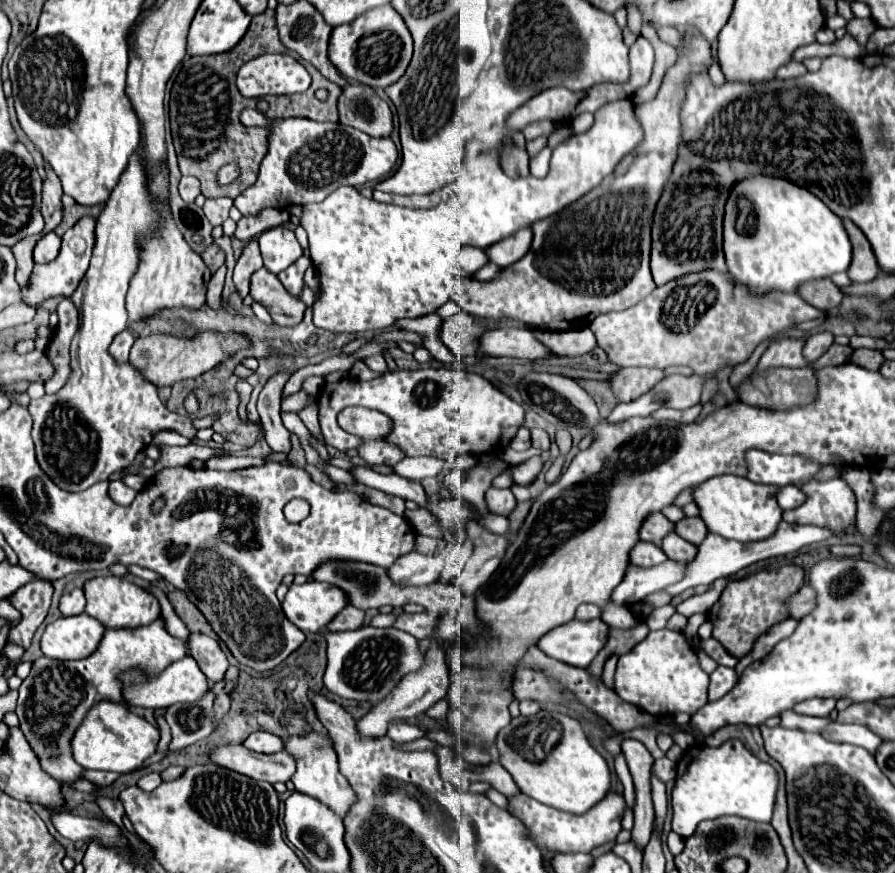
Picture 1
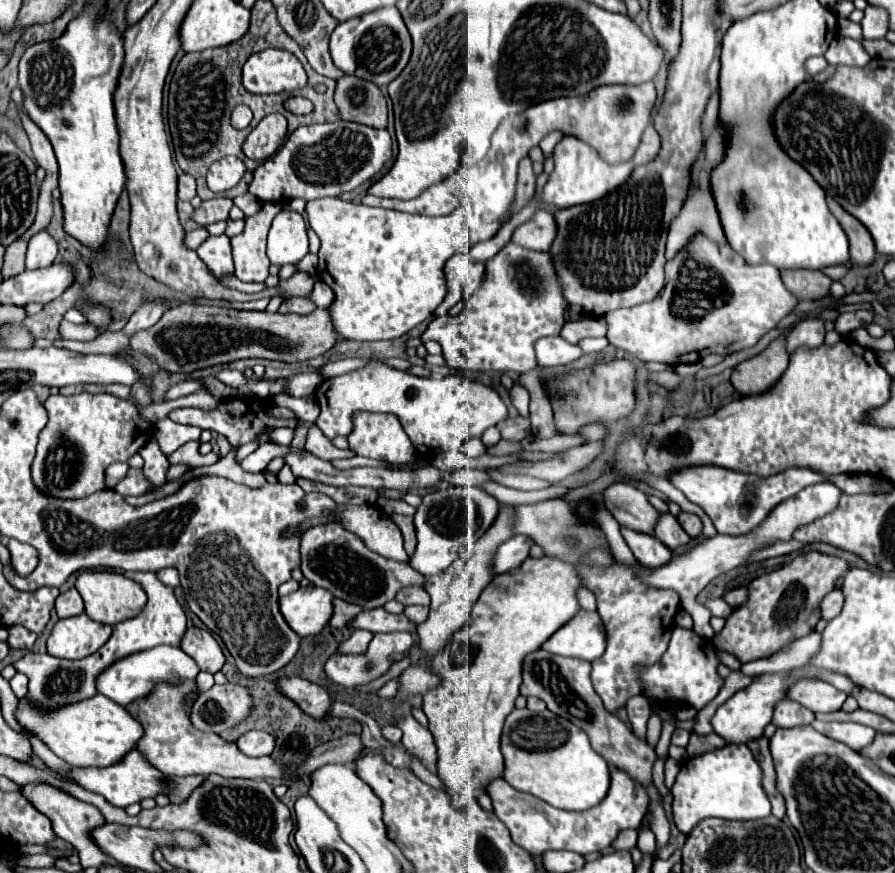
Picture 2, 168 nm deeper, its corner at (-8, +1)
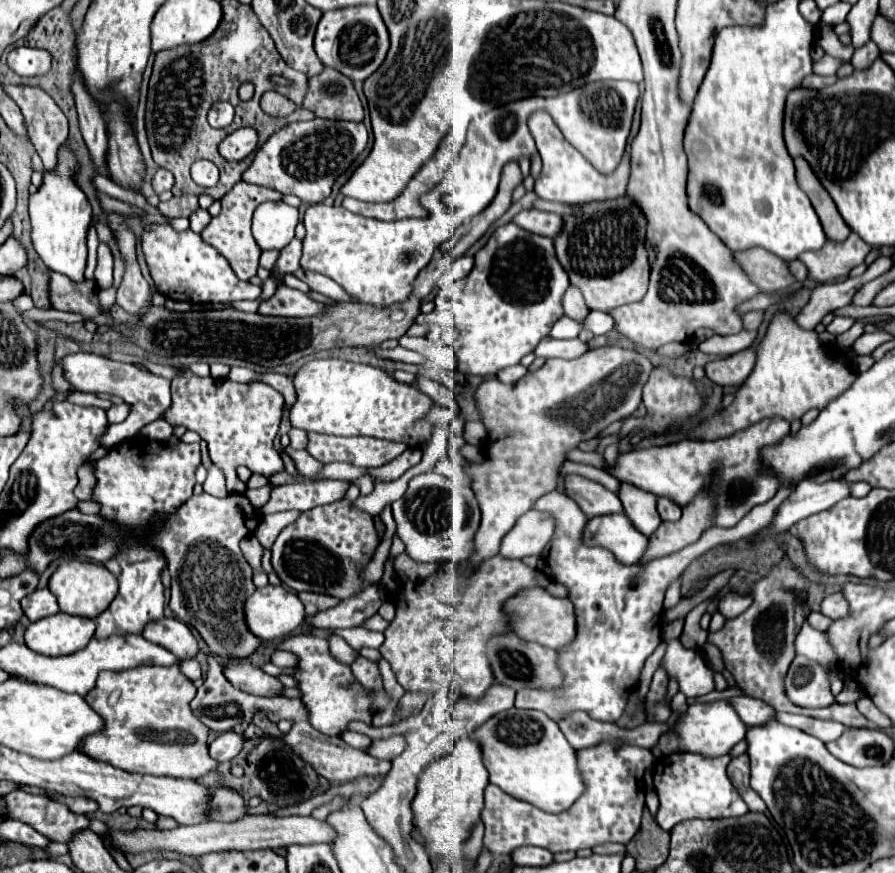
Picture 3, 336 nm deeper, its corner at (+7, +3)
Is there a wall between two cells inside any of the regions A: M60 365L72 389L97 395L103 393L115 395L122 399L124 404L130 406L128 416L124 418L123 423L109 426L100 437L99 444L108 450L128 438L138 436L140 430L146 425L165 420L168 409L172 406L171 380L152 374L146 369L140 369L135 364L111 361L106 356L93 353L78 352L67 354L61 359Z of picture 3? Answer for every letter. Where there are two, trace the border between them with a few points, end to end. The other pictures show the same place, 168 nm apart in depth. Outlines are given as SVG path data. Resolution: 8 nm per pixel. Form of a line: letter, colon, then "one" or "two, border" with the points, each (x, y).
A: one

